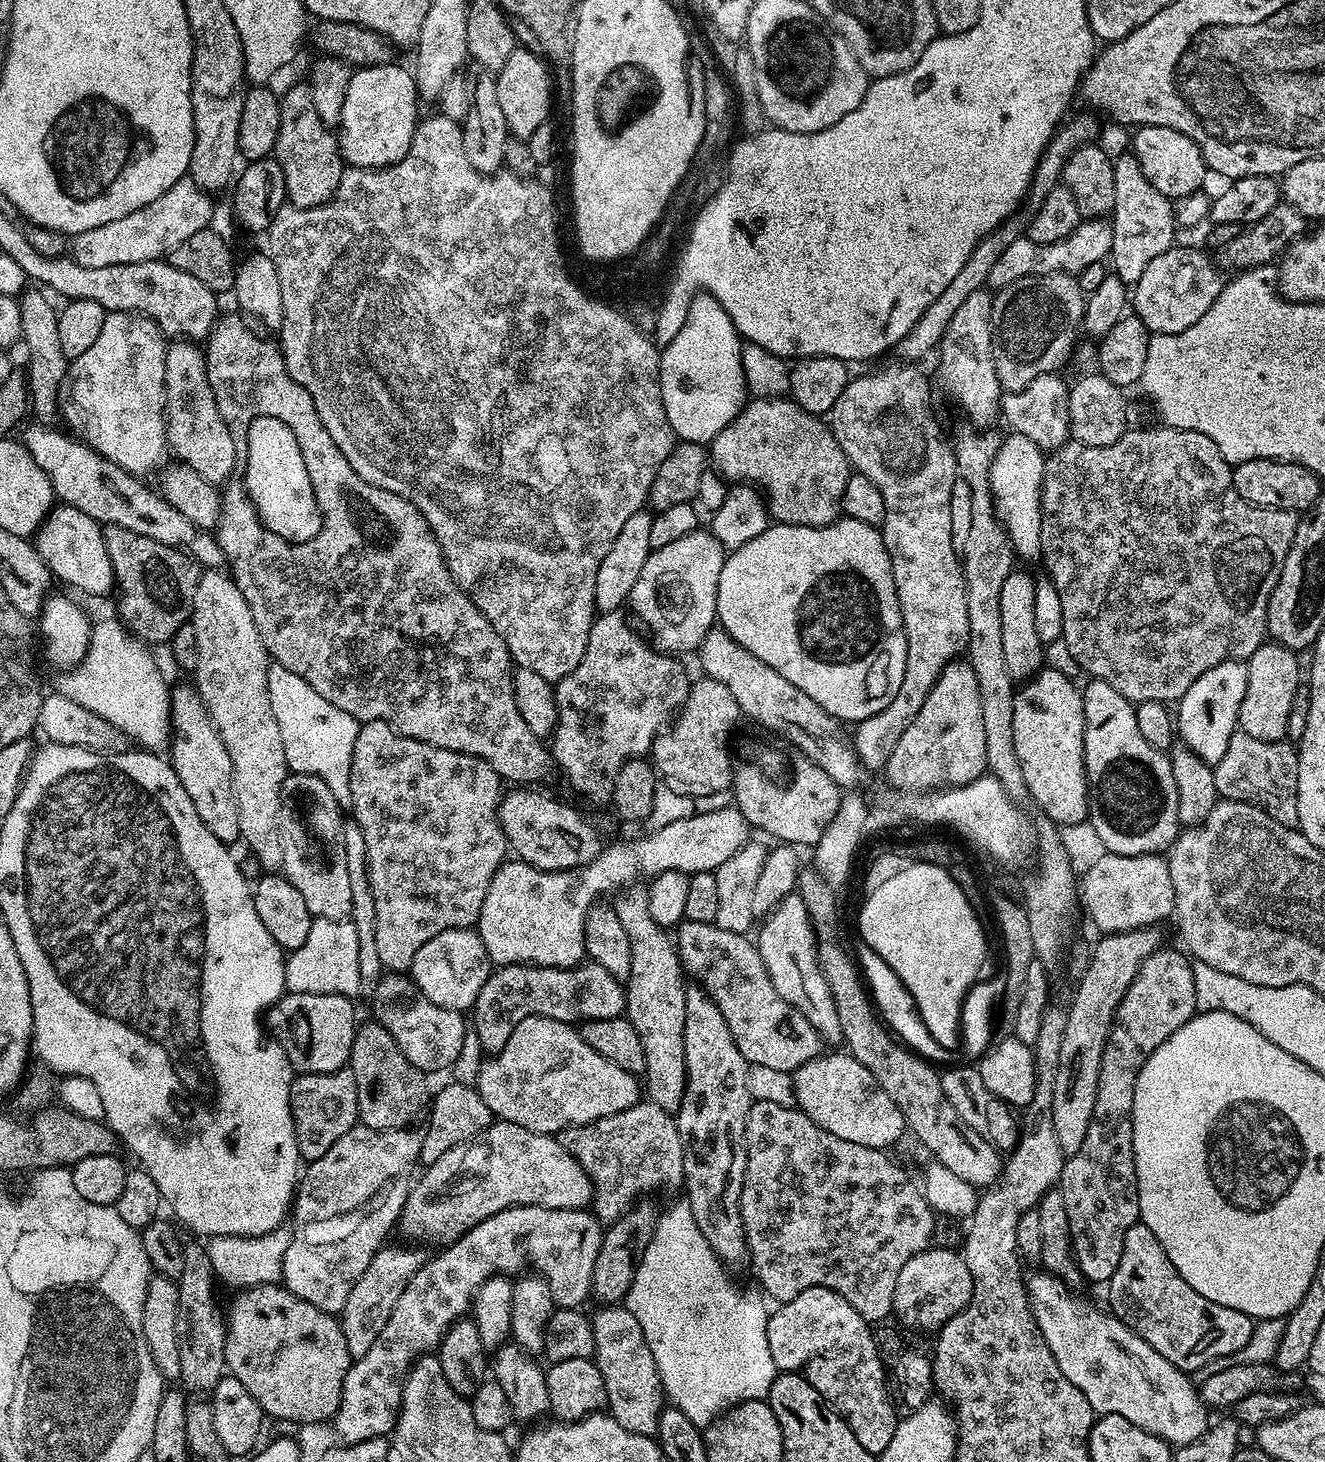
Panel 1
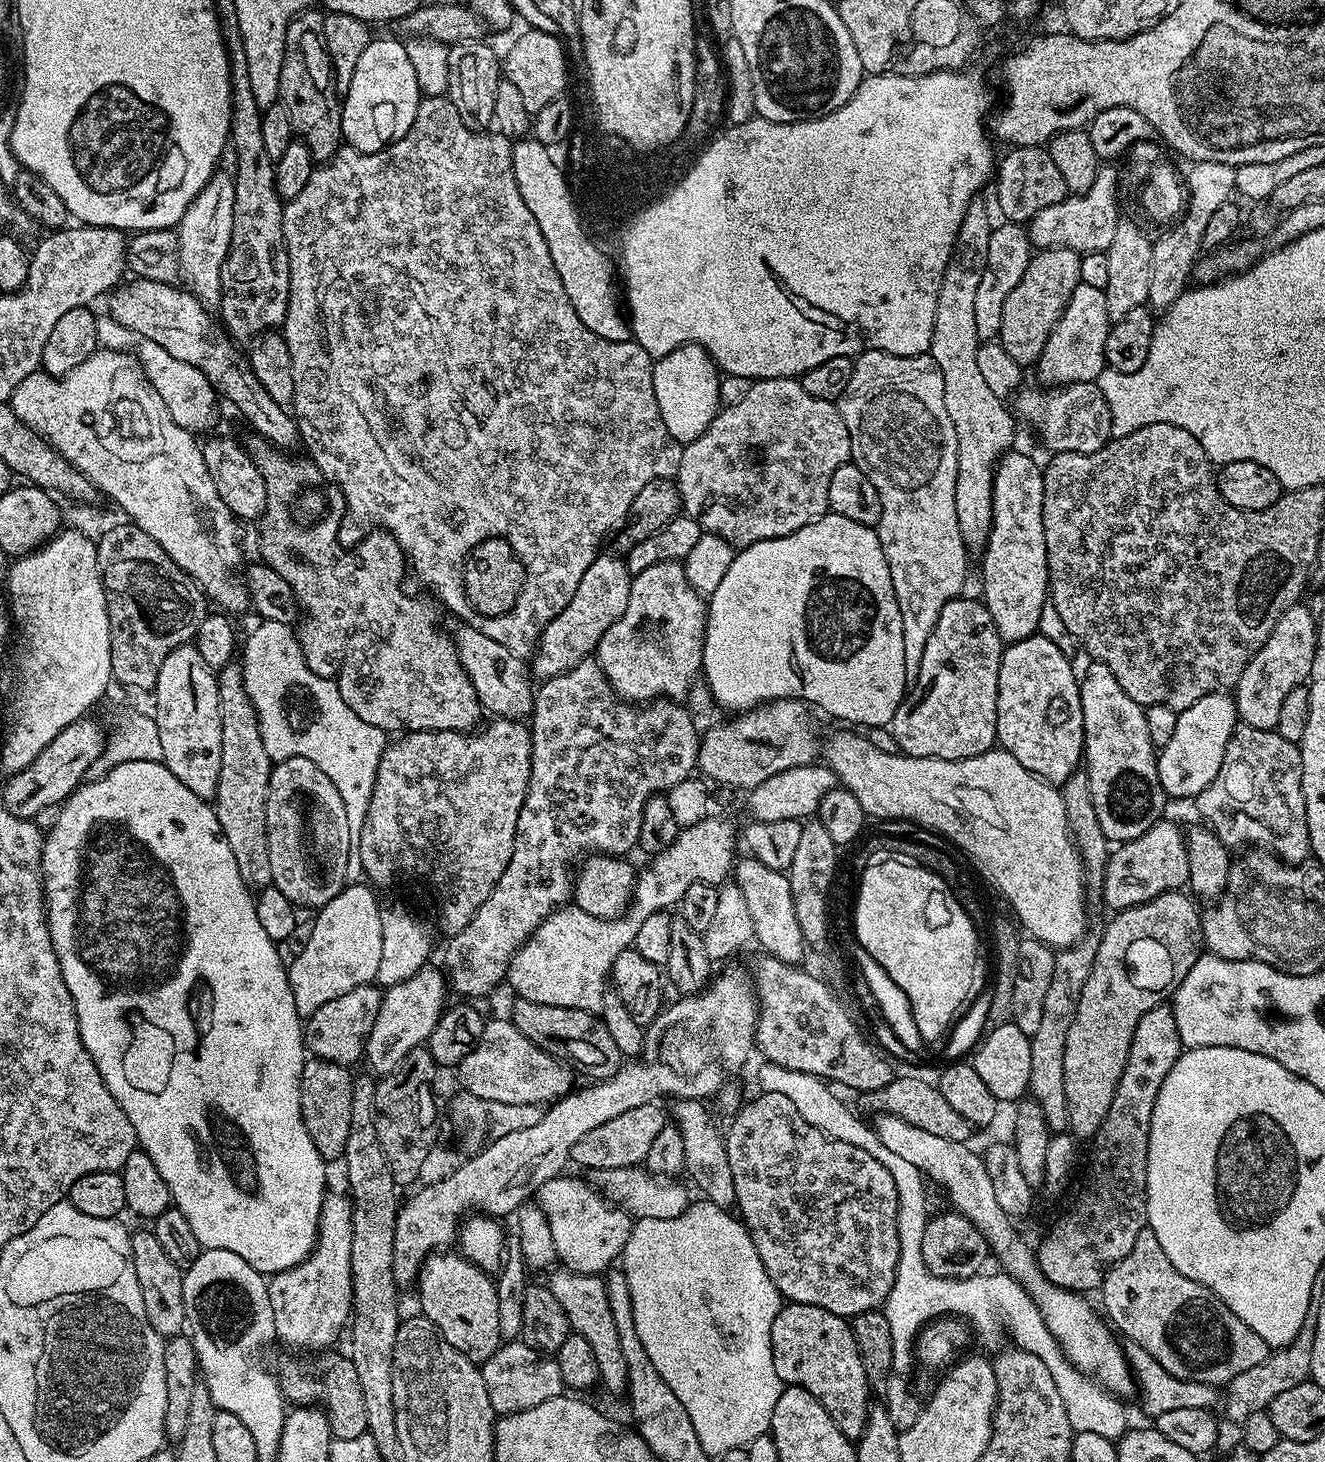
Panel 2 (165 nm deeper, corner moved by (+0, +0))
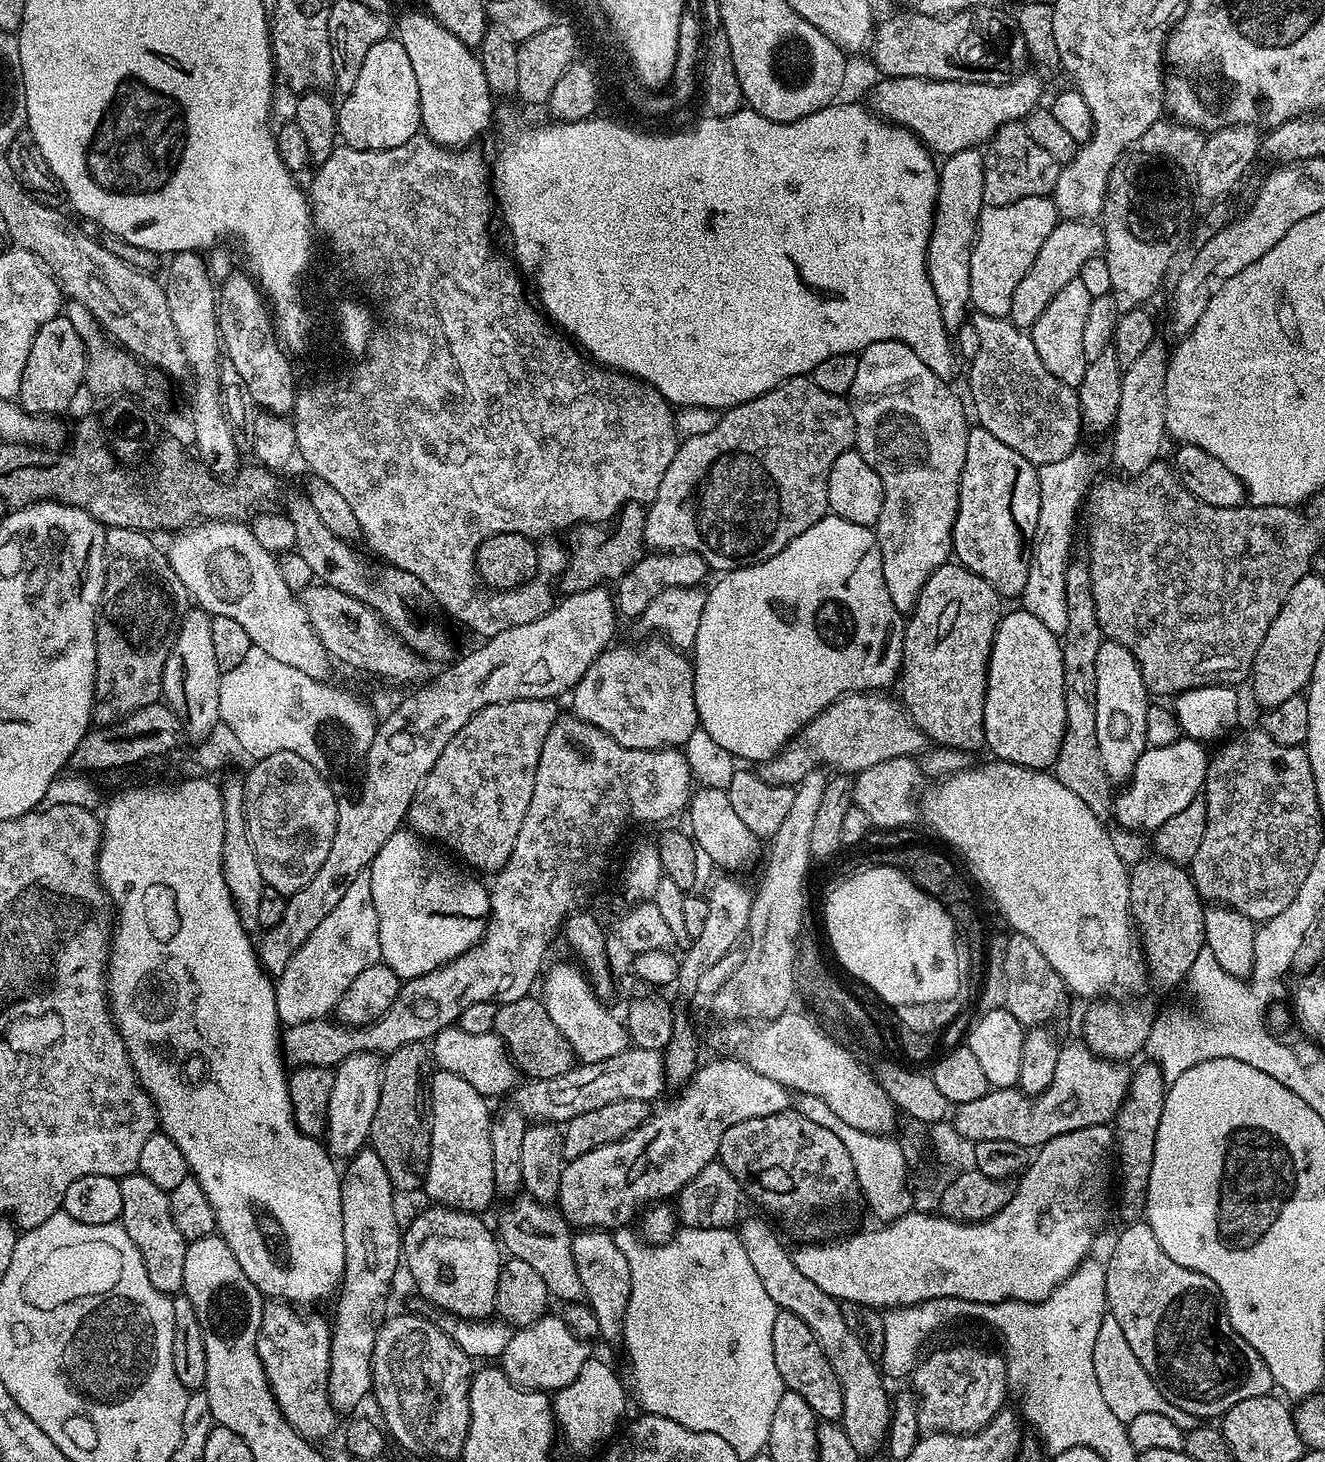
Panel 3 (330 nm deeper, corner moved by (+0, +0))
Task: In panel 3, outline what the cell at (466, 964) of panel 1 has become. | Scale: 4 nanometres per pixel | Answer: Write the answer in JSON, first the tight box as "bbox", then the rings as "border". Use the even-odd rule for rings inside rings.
{"bbox":[323,1053,382,1158],"border":[[[377,1053],[350,1054],[335,1069],[334,1090],[330,1090],[328,1125],[323,1134],[329,1156],[351,1158],[369,1143],[370,1126],[374,1122],[374,1110],[378,1110],[382,1060]]]}

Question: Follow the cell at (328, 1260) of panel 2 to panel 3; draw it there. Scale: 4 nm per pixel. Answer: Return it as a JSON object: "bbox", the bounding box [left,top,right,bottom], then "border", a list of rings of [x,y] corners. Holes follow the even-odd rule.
{"bbox":[256,1302,338,1442],"border":[[[288,1302],[265,1303],[256,1349],[258,1350],[258,1358],[264,1367],[268,1384],[272,1388],[272,1396],[275,1397],[280,1413],[284,1415],[288,1425],[302,1439],[309,1442],[321,1442],[320,1440],[326,1439],[335,1430],[336,1419],[338,1419],[338,1413],[328,1397],[332,1329],[329,1321],[324,1321],[322,1317],[303,1316],[300,1312],[303,1311],[297,1310]]]}

